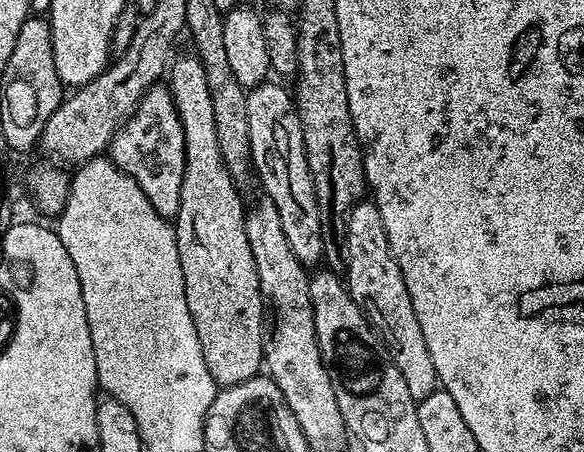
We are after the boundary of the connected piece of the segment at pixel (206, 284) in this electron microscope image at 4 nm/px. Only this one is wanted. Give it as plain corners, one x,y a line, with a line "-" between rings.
197,55
182,57
173,62
168,69
168,88
176,103
176,111
180,115
180,127
184,127
184,179
180,183
180,207
178,216
173,218
172,224
176,235
176,247
180,251
180,267
184,271
184,287
188,299
188,311
192,315
192,323
196,327
196,335
200,339
200,351
204,351
204,363
212,375
215,386
225,387
239,385
248,379
259,376
264,365
264,325
262,329
262,317
264,321
264,302
260,291
260,279
256,275
256,259
252,259
252,247
248,247
248,231
246,230
247,206
242,205
242,197
239,186
235,185
228,167
224,163
224,155
220,155
220,139
216,135
216,119
212,111
212,95
208,91
208,79
204,79
204,67

